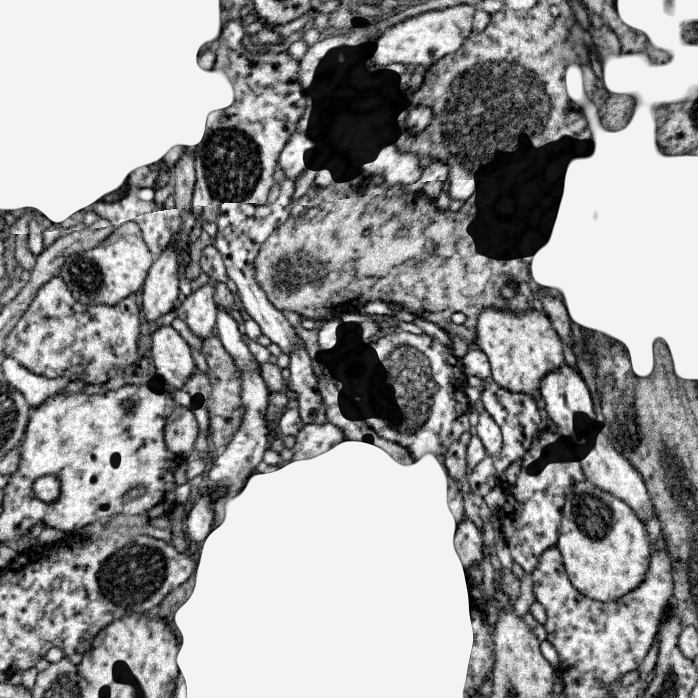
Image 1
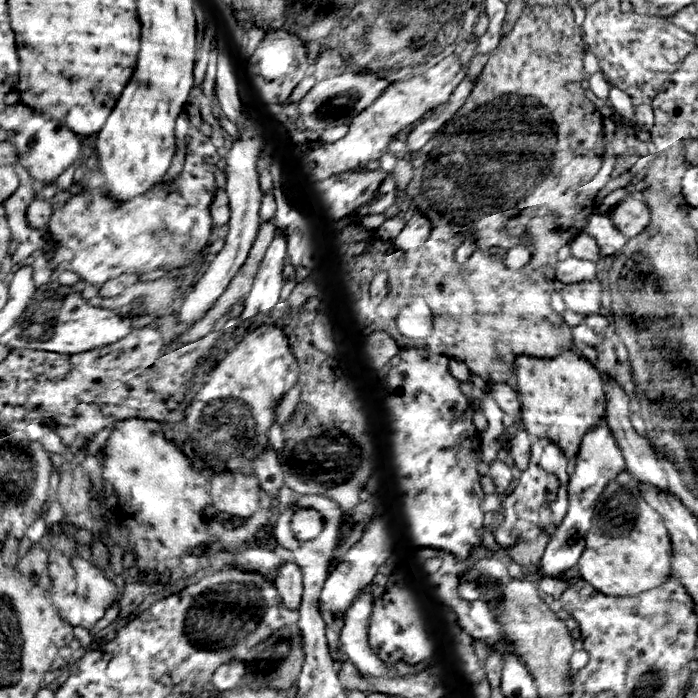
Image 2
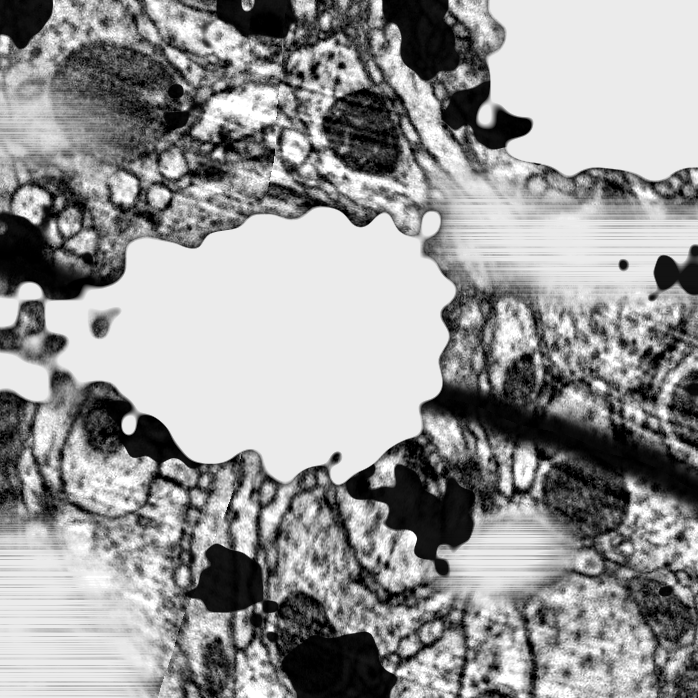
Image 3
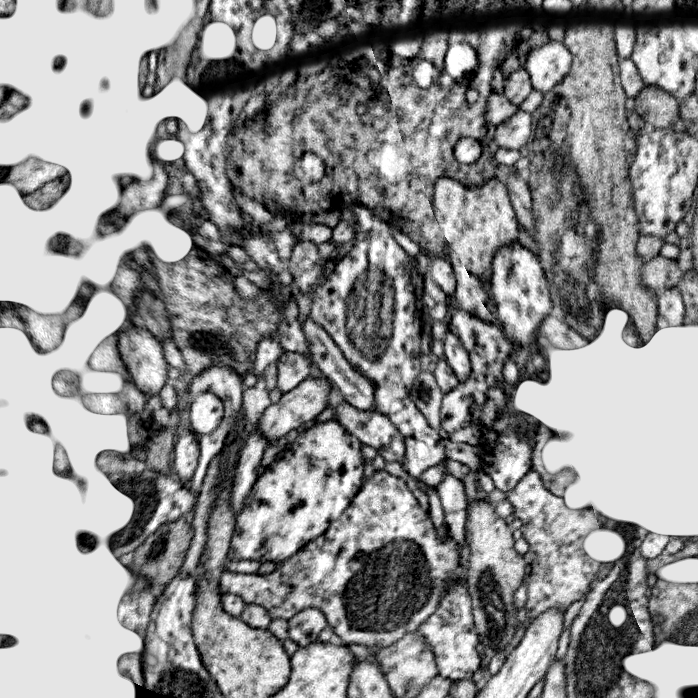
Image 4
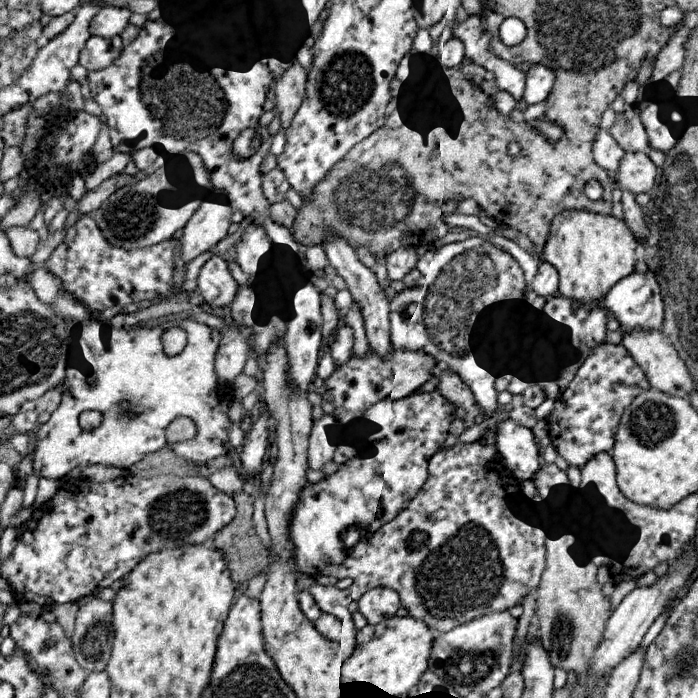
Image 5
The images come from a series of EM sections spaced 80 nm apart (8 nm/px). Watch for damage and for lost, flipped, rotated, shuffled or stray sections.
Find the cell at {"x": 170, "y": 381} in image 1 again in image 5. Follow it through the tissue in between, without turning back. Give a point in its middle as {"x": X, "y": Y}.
{"x": 218, "y": 288}

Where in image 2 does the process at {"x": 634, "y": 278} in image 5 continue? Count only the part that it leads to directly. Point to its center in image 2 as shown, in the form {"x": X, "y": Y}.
{"x": 599, "y": 461}

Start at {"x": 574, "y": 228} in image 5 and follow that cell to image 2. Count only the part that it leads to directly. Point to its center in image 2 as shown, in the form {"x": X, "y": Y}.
{"x": 559, "y": 400}

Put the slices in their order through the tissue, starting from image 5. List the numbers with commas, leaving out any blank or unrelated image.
5, 1, 4, 3, 2

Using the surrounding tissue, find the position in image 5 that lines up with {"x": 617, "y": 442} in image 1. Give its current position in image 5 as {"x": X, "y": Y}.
{"x": 684, "y": 351}

